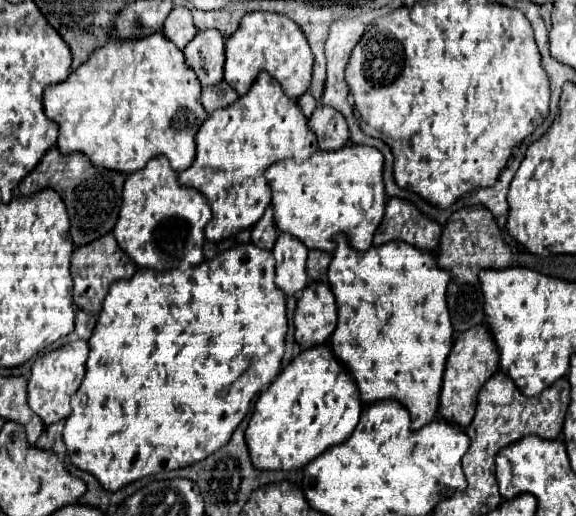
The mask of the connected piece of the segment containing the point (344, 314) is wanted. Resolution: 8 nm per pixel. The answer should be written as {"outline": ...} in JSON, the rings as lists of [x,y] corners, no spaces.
{"outline":[[[337,234],[333,240],[337,242],[337,248],[327,276],[337,300],[339,322],[329,340],[331,350],[351,370],[363,402],[385,398],[399,400],[411,414],[411,428],[419,430],[421,426],[433,422],[439,414],[443,366],[453,346],[453,326],[445,300],[449,274],[447,270],[439,270],[439,266],[435,266],[433,252],[427,254],[427,250],[415,250],[415,246],[407,246],[407,242],[395,240],[383,246],[371,246],[361,254],[351,248],[347,234]]]}

